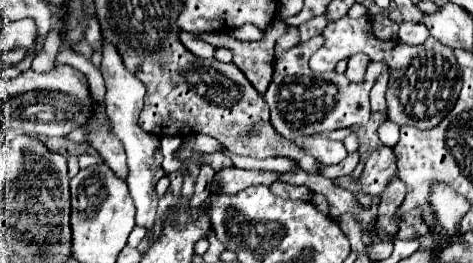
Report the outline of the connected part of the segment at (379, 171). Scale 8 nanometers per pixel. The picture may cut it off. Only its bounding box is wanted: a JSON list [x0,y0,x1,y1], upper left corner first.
[336,148,396,194]

